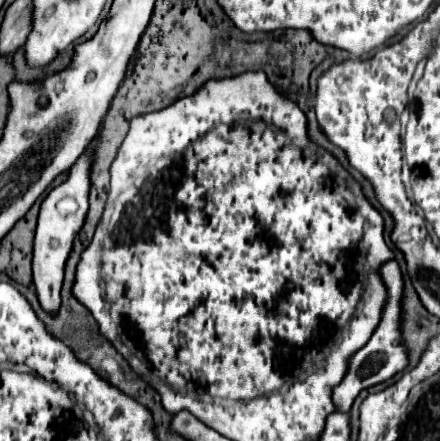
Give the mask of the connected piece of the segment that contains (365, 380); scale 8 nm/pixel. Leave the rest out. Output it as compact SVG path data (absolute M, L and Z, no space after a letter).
M394 260L386 262L380 266L380 276L382 282L386 286L386 304L382 308L382 320L376 326L372 338L368 340L368 344L364 348L360 348L358 352L354 352L348 360L348 370L346 376L342 378L342 382L338 386L332 388L332 400L338 412L348 412L354 398L370 386L376 386L380 382L390 380L396 372L402 372L408 366L408 356L406 356L406 348L402 346L402 336L400 336L400 296L402 296L402 274L400 268Z

